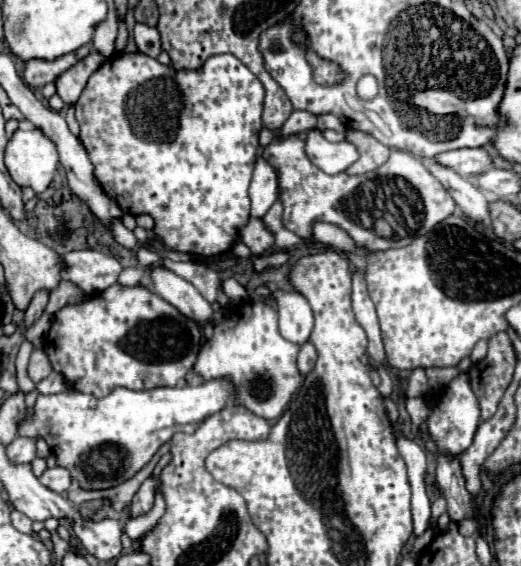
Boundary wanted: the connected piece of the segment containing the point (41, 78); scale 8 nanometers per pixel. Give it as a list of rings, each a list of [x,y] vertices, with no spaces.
[[[84,46],[84,48],[78,48],[76,52],[70,52],[70,54],[56,58],[52,62],[48,62],[48,60],[28,60],[26,68],[24,68],[24,82],[32,88],[42,88],[48,82],[54,82],[62,72],[72,68],[84,56],[88,56],[90,50],[92,50],[90,46]]]

